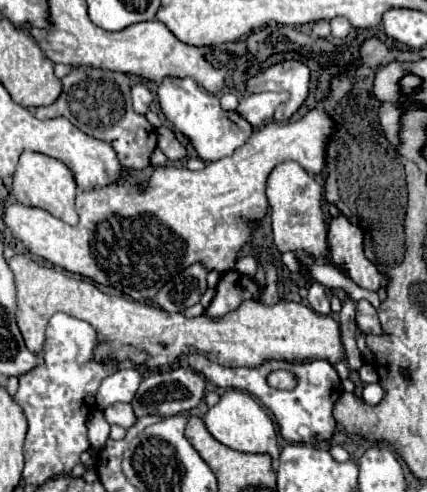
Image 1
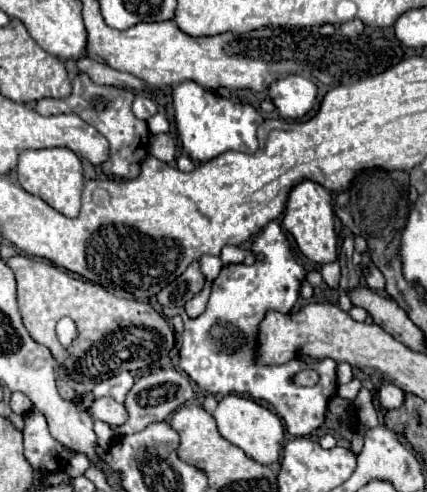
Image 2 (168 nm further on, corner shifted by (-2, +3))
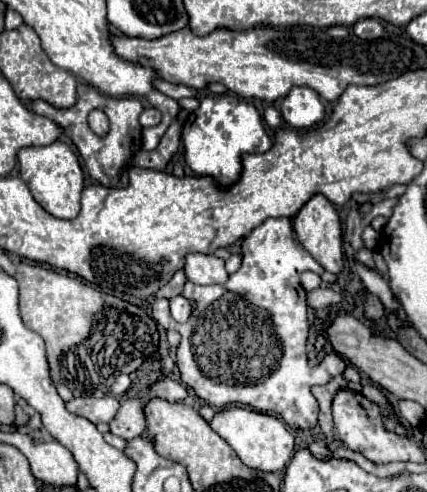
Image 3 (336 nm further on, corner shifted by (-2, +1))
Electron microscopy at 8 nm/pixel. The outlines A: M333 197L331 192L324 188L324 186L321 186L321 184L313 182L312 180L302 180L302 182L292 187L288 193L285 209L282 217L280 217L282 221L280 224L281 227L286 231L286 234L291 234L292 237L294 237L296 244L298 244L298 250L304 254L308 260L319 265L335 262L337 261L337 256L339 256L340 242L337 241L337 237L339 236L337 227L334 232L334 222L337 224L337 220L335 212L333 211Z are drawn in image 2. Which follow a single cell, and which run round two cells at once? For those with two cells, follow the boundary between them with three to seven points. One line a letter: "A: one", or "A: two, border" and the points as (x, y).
A: one

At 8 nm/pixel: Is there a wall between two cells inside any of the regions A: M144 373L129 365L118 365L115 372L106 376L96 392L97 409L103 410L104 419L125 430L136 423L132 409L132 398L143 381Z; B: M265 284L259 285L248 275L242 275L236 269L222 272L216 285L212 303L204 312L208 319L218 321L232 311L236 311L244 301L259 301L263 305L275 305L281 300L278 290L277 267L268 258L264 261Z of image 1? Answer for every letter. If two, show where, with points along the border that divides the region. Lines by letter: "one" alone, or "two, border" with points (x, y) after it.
A: two, border (130, 404), (128, 402), (115, 402), (103, 410)
B: one

